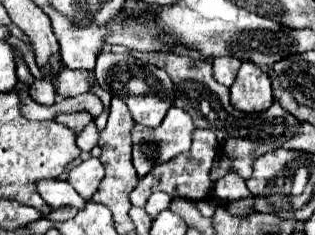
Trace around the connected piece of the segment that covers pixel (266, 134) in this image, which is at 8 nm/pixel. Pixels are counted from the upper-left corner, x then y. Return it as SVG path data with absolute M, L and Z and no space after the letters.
M118 47L118 51L126 51L128 55L140 57L144 63L150 63L154 67L164 69L170 79L174 81L174 105L188 111L194 119L196 127L210 129L218 137L218 149L220 153L228 155L234 161L234 171L238 171L242 177L252 175L252 163L254 159L262 157L264 153L282 147L290 137L298 131L298 121L290 111L286 111L278 101L274 101L266 111L260 113L246 113L238 111L230 103L230 89L220 85L212 75L210 63L198 63L198 59L182 59L180 55L174 55L172 51L152 51L152 53L140 53L140 51L128 51L124 47Z

